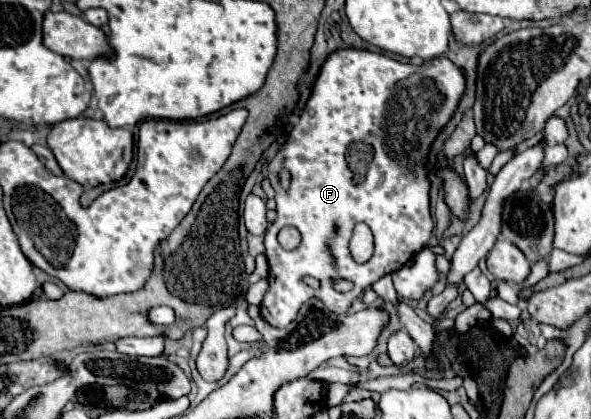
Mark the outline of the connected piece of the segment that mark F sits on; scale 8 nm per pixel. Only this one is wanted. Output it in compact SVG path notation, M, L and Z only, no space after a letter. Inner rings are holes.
M337 49L323 61L299 123L291 129L283 147L269 163L267 177L271 179L277 201L277 219L265 233L269 291L261 303L261 315L269 325L277 329L287 327L297 317L301 303L311 297L321 299L333 313L347 313L351 303L363 295L367 287L371 287L379 277L403 267L429 243L433 231L433 219L429 213L429 153L441 129L455 115L465 87L467 81L463 69L449 59L429 59L421 65L411 65L367 49ZM351 141L363 141L373 147L373 161L365 173L365 181L359 185L351 183L353 173L345 161L345 151ZM281 169L289 171L291 175L289 191L279 185ZM357 223L367 223L375 237L375 253L367 263L357 263L349 253L349 239ZM285 225L293 225L301 233L301 245L293 251L285 251L277 241L277 233ZM305 275L319 279L321 289L315 291L307 285L301 285ZM335 277L353 281L353 289L349 293L337 293L331 285L331 279Z

